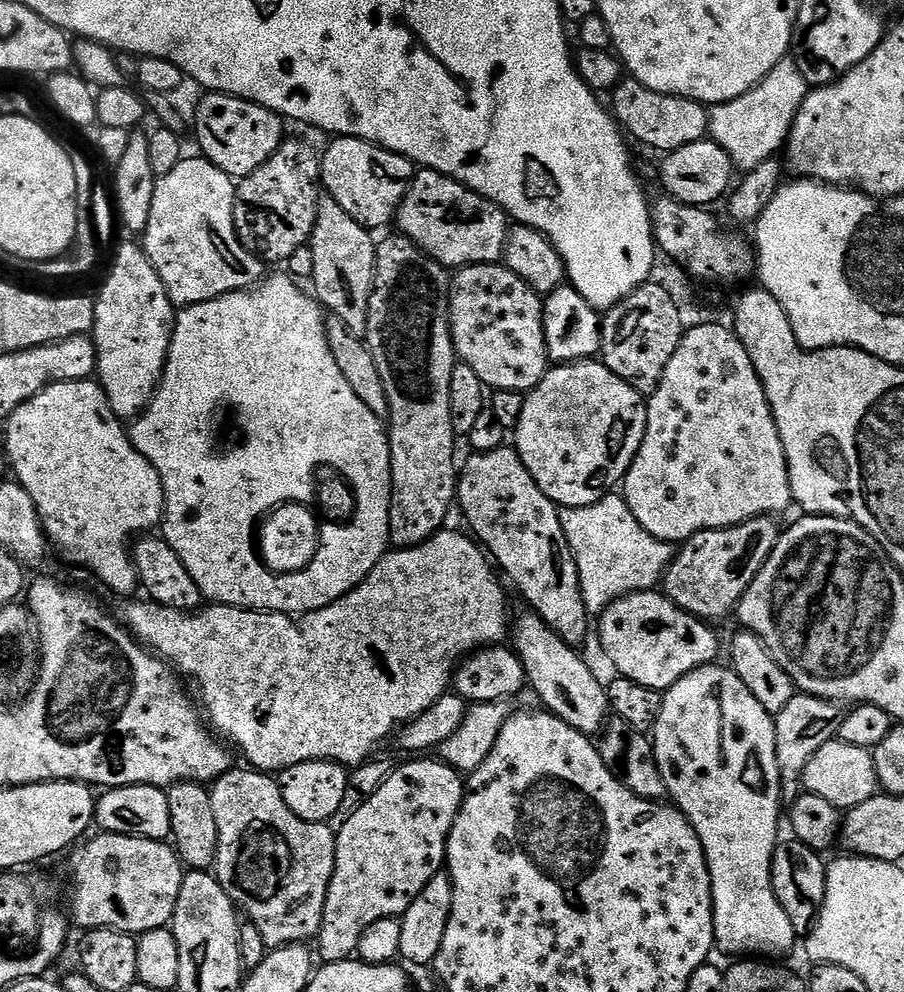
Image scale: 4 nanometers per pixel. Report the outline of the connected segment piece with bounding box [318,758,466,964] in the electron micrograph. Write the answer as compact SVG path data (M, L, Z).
M412 758L409 764L393 767L392 773L378 786L372 796L363 797L360 805L348 816L348 821L336 832L336 869L326 894L324 917L320 927L318 956L325 964L349 959L362 938L362 930L370 922L382 918L403 916L404 911L422 894L422 886L445 867L448 858L448 839L464 801L465 777L439 758Z

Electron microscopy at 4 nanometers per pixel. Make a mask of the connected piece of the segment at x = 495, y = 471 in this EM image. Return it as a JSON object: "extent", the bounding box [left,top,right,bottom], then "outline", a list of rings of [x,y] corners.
{"extent":[456,446,590,646],"outline":[[[505,446],[489,452],[477,452],[469,457],[465,464],[463,461],[458,472],[456,498],[458,508],[464,511],[465,522],[472,527],[471,535],[483,545],[487,555],[498,565],[499,571],[512,579],[513,586],[524,595],[527,607],[541,616],[568,644],[580,646],[588,636],[590,613],[582,598],[574,554],[562,530],[560,508],[553,500],[546,498],[546,494],[542,494],[538,482],[534,482],[530,470],[526,470],[515,447]]]}

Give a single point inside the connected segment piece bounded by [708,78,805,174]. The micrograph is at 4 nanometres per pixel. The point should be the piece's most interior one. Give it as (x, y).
(762, 133)

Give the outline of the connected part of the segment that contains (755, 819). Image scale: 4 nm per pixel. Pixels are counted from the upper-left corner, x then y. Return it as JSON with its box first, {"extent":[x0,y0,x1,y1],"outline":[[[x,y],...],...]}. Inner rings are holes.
{"extent":[654,663,798,958],"outline":[[[723,663],[707,664],[690,674],[686,674],[674,686],[663,693],[664,701],[662,710],[658,714],[658,722],[654,729],[654,747],[656,749],[656,761],[658,770],[662,770],[662,778],[668,787],[668,796],[671,803],[679,808],[680,812],[694,826],[698,838],[702,842],[702,850],[706,854],[706,862],[710,870],[710,882],[712,883],[712,904],[714,905],[714,934],[716,935],[716,948],[719,951],[729,952],[732,958],[780,958],[784,956],[792,947],[798,944],[798,933],[786,918],[786,910],[778,902],[774,894],[772,885],[772,856],[776,853],[778,837],[782,828],[782,805],[780,802],[780,775],[778,774],[778,754],[776,753],[776,721],[746,690],[746,682],[738,678],[738,674],[733,672],[731,667],[722,666]]]}

